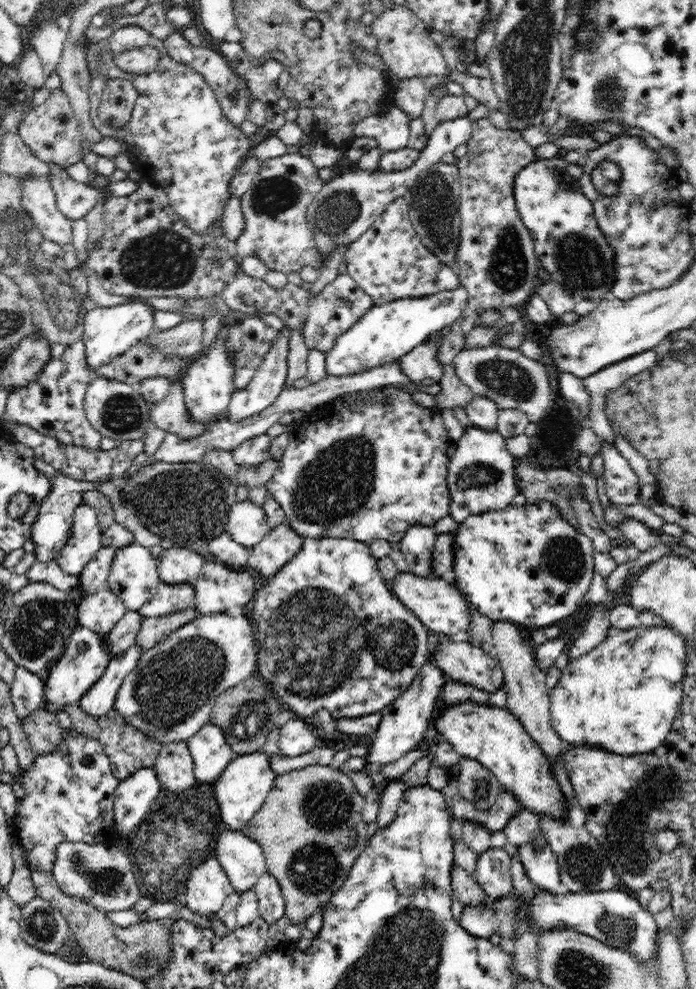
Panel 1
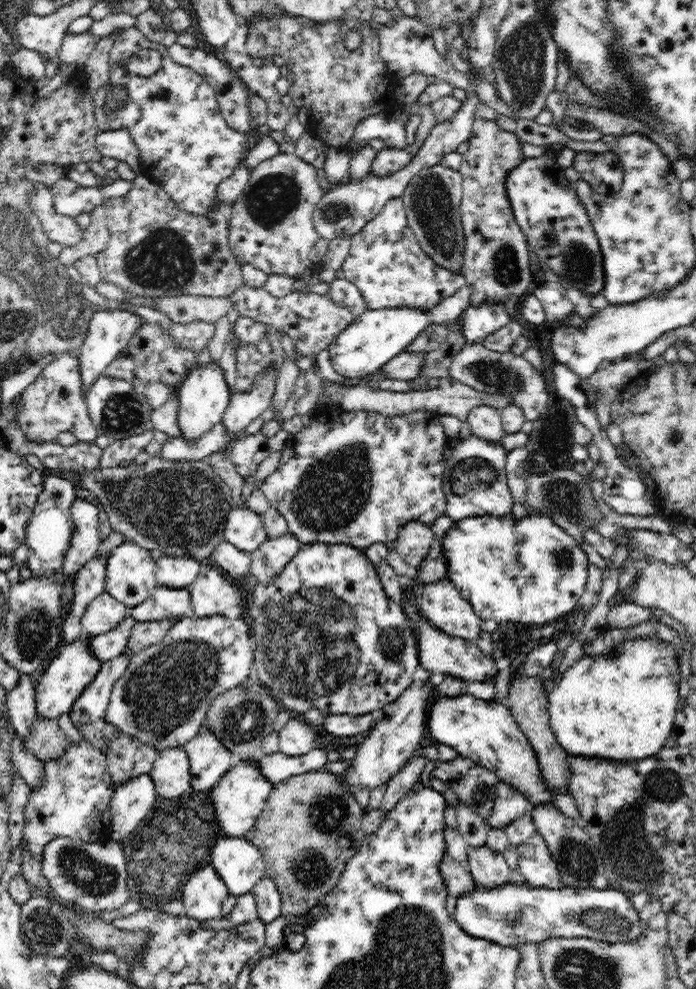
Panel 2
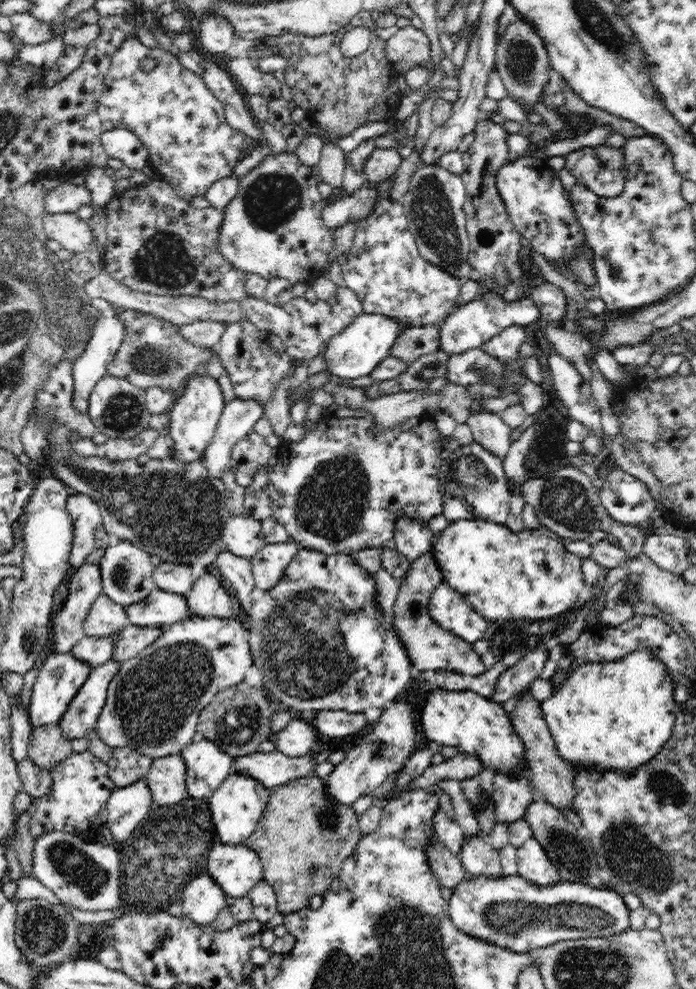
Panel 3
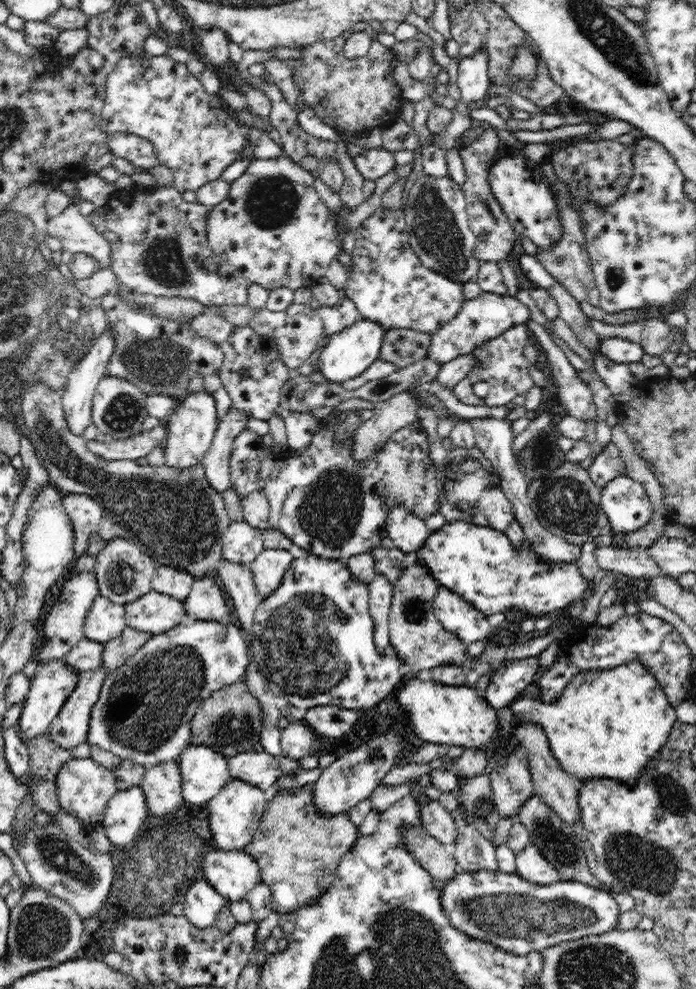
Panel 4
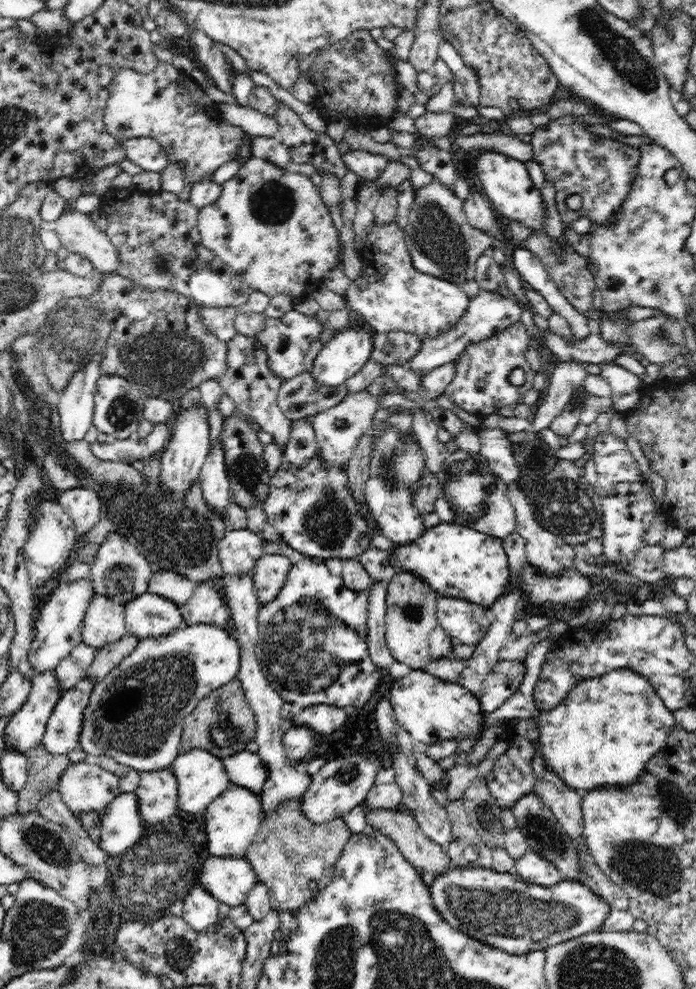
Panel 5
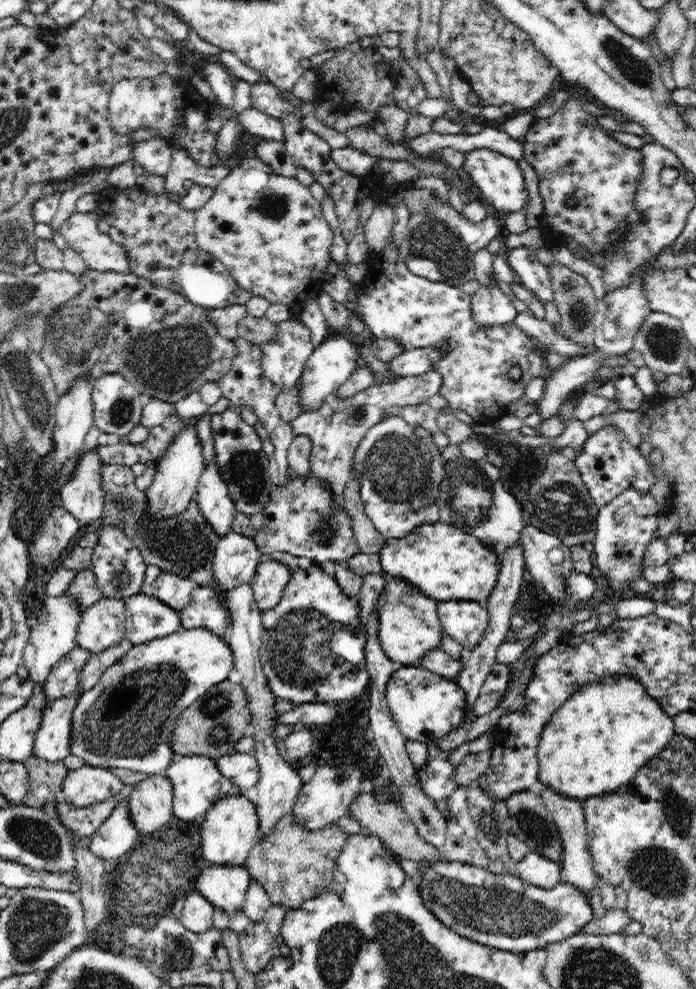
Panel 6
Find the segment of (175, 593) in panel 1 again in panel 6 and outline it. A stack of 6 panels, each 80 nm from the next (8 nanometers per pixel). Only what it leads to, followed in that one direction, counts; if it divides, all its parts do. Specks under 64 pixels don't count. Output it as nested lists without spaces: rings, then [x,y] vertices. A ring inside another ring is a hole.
[[[146,594],[125,600],[125,639],[133,646],[182,630],[179,613]]]

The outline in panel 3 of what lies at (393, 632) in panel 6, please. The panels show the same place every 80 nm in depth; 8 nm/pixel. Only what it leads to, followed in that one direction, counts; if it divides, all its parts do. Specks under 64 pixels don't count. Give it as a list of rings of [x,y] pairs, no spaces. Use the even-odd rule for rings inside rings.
[[[425,552],[411,563],[409,572],[401,580],[400,589],[392,611],[392,626],[399,642],[404,645],[406,655],[412,663],[415,673],[425,670],[455,670],[460,674],[478,676],[486,668],[480,661],[472,644],[441,628],[428,612],[428,602],[432,594],[443,581],[432,553]]]

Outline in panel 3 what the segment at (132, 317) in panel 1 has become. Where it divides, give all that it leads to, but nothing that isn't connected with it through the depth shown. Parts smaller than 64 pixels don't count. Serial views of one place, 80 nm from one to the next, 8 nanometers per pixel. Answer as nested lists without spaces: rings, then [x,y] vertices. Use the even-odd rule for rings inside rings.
[[[113,316],[111,318],[102,317],[94,321],[93,333],[90,340],[85,346],[84,352],[80,358],[73,363],[72,381],[74,381],[74,388],[72,388],[72,409],[80,415],[88,415],[89,412],[89,398],[92,389],[96,383],[107,375],[106,369],[113,362],[114,355],[118,352],[124,338],[124,323]]]

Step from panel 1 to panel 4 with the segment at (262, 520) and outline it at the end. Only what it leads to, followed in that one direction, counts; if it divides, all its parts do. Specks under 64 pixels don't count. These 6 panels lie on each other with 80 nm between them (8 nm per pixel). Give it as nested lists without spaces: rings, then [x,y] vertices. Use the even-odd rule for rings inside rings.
[[[248,521],[234,522],[222,534],[224,561],[249,568],[264,550],[262,530],[252,527]]]

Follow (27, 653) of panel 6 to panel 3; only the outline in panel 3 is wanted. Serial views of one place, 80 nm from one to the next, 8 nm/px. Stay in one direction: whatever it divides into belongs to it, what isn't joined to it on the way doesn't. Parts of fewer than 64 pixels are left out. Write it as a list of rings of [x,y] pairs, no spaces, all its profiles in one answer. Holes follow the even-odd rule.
[[[86,564],[80,566],[74,572],[68,584],[68,595],[65,602],[53,618],[51,618],[51,634],[52,634],[52,649],[50,654],[64,654],[70,650],[82,639],[85,638],[83,630],[86,615],[90,611],[92,604],[98,599],[98,596],[103,594],[102,578],[100,575],[99,566],[94,564]]]

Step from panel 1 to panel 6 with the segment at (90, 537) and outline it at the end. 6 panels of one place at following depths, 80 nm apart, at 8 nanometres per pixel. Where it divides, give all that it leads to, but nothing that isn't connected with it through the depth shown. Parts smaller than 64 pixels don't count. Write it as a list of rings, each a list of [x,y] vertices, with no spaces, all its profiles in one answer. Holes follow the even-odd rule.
[[[97,447],[82,450],[76,457],[76,466],[72,468],[68,480],[60,483],[62,507],[71,512],[83,527],[88,526],[92,529],[99,524],[103,516],[103,466],[104,462],[98,454]]]

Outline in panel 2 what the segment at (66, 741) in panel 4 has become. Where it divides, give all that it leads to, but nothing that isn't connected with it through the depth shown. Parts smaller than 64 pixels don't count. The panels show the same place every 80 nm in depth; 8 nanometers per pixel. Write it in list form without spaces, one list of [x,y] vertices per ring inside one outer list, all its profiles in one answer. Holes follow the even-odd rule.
[[[120,655],[100,664],[96,676],[93,676],[94,680],[88,683],[88,686],[84,688],[80,697],[73,703],[72,709],[68,712],[69,720],[77,730],[79,730],[82,725],[87,725],[104,718],[111,700],[112,684],[124,674],[124,670],[128,668],[128,662],[130,662],[131,657],[132,656],[126,657],[126,655]]]

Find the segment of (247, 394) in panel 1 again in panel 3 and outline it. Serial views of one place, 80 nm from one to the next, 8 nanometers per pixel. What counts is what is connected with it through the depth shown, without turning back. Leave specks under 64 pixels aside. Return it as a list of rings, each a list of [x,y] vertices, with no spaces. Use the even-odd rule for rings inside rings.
[[[235,398],[224,405],[214,438],[202,456],[210,477],[221,480],[223,472],[231,468],[234,445],[252,431],[252,426],[262,416],[262,405],[254,400]]]

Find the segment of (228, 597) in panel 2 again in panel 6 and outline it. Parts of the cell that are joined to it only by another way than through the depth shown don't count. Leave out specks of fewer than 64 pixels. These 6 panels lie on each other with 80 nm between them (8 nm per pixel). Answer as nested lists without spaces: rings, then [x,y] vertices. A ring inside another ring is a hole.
[[[198,586],[189,604],[179,612],[182,630],[204,628],[226,641],[231,627],[231,616],[222,608],[220,600],[208,586]]]

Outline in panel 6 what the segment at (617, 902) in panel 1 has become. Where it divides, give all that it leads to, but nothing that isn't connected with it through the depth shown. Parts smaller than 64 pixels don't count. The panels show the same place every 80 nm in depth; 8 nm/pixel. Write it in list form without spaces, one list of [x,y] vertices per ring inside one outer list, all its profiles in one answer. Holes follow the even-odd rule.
[[[441,859],[438,862],[416,862],[420,870],[416,889],[424,901],[424,907],[436,918],[460,936],[480,945],[512,953],[545,948],[554,942],[578,934],[578,930],[592,920],[592,908],[588,899],[572,885],[558,883],[551,889],[543,889],[524,882],[519,876],[508,872],[496,875],[486,869],[470,866],[468,863],[450,862]]]

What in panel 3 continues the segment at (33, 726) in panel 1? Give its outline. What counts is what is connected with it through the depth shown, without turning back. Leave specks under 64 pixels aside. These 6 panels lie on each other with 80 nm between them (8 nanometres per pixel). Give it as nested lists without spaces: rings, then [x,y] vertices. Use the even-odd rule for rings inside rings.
[[[57,723],[32,729],[28,754],[30,761],[38,767],[51,774],[51,770],[72,753],[72,745],[62,735]]]

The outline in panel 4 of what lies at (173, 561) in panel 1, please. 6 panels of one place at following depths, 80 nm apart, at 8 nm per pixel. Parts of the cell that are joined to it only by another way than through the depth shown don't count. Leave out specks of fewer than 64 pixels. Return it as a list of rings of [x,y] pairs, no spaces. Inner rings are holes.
[[[160,566],[155,568],[151,591],[172,596],[176,601],[184,602],[192,590],[194,581],[193,577],[186,572]]]

